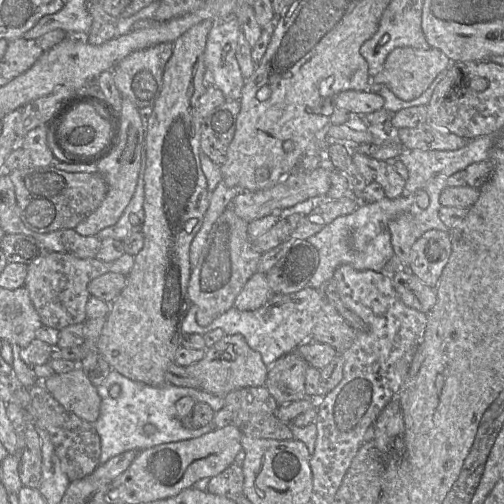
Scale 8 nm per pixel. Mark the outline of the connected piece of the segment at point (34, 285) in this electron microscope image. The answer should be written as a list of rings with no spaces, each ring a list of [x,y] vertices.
[[[49,252],[42,259],[28,265],[25,281],[30,299],[40,316],[43,326],[61,330],[67,326],[85,323],[86,304],[90,298],[88,284],[91,280],[106,274],[129,274],[134,266],[135,256],[124,254],[112,262],[95,258],[81,259],[69,254]]]

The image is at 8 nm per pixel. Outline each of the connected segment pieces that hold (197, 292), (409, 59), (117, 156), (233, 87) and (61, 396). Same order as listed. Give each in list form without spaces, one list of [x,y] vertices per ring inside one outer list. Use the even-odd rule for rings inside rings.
[[[230,206],[227,207],[213,224],[188,284],[188,297],[197,306],[196,321],[200,326],[208,326],[233,307],[245,283],[257,272],[261,255],[253,249],[248,223],[238,217]]]
[[[399,47],[388,54],[382,71],[374,77],[373,83],[384,84],[402,100],[413,100],[421,96],[436,77],[450,67],[451,63],[453,62],[436,48],[422,50]]]
[[[122,98],[120,116],[119,142],[114,151],[97,165],[98,173],[104,178],[108,191],[100,206],[74,228],[82,236],[96,236],[101,230],[116,224],[131,201],[136,189],[144,144],[144,127],[139,108],[128,98]]]
[[[237,16],[217,21],[211,28],[204,52],[205,84],[219,88],[226,100],[239,100],[245,78],[236,59],[236,48],[240,33]]]
[[[81,367],[65,374],[53,374],[42,384],[66,410],[91,424],[98,419],[101,398]]]

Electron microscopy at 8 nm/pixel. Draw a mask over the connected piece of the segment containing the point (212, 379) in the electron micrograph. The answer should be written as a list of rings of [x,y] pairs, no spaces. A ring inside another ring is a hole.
[[[225,334],[212,347],[205,349],[202,360],[184,368],[196,380],[197,389],[219,397],[238,389],[264,386],[269,369],[261,355],[249,347],[241,334]]]

